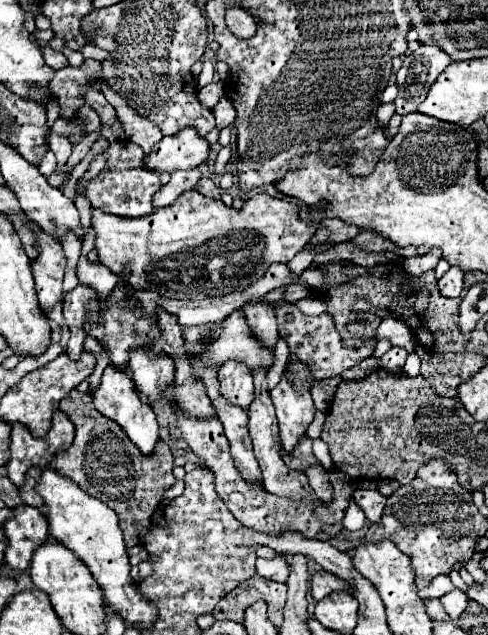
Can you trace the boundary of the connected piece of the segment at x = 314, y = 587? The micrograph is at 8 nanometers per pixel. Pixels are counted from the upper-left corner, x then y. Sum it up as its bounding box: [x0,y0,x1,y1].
[310,570,350,602]

